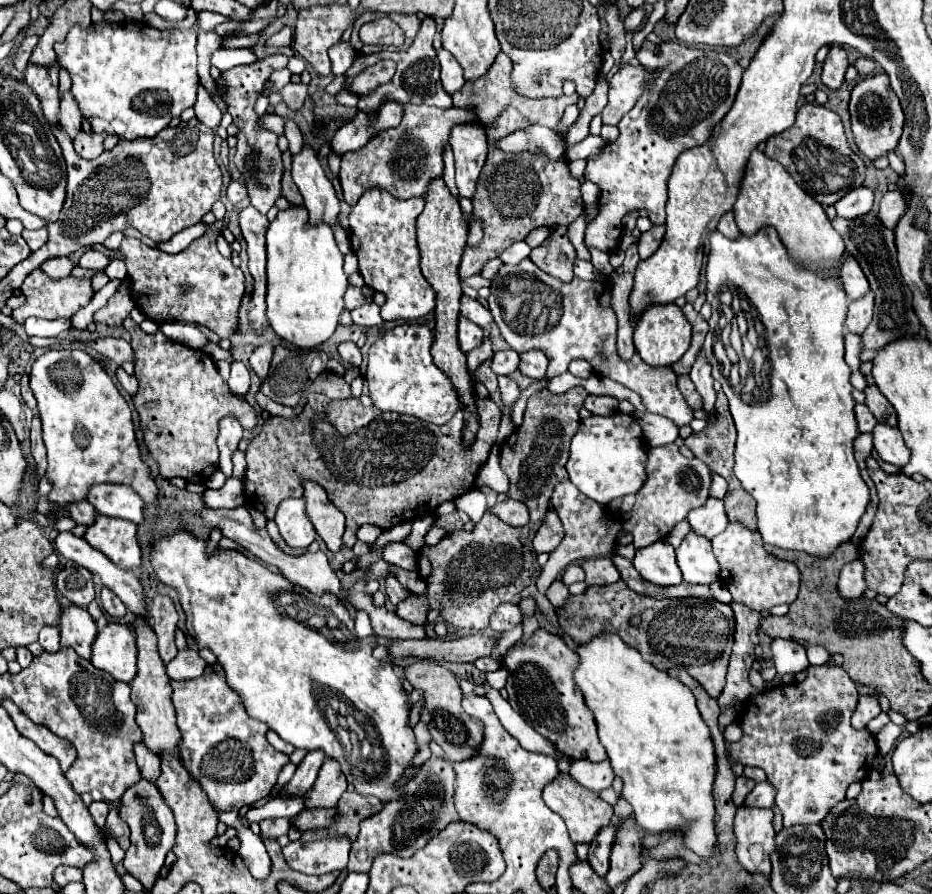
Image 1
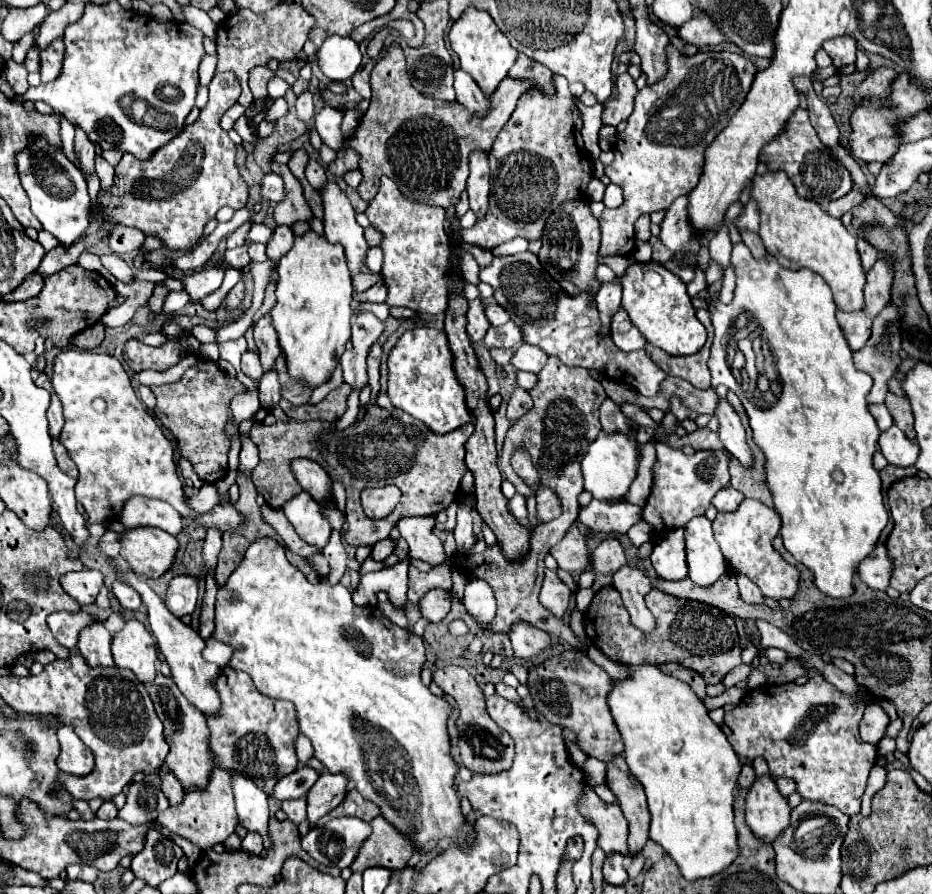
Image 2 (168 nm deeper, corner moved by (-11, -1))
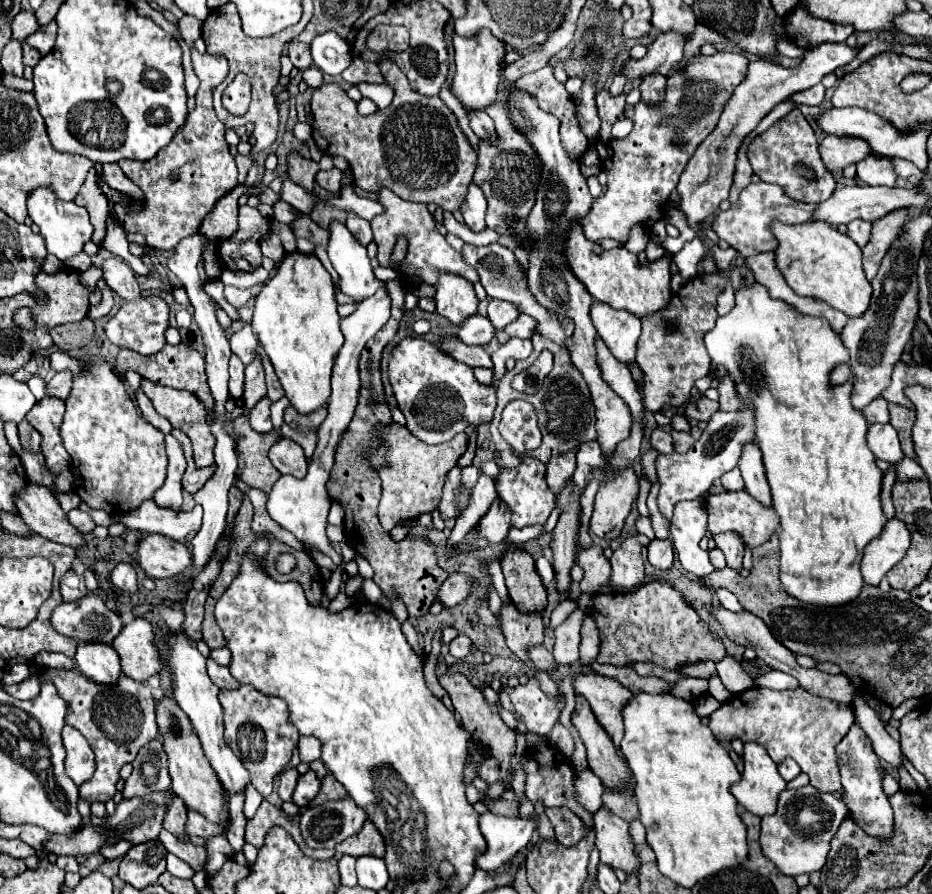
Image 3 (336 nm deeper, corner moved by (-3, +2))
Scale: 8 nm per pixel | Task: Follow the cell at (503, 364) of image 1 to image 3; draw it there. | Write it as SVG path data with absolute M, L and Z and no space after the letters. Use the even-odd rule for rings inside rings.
M476 313L476 315L464 319L464 323L458 327L456 337L466 345L486 345L486 343L490 343L494 331L496 329L492 327L492 323L486 317L482 317L480 313Z

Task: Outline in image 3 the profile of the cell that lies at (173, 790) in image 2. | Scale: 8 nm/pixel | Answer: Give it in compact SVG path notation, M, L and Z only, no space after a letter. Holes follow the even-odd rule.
M174 795L172 797L172 807L168 807L168 815L164 817L164 829L168 829L174 835L186 835L184 825L186 825L186 807L184 803Z

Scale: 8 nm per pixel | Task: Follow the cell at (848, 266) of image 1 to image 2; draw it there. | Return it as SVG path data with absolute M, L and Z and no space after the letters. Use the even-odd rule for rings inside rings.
M860 238L860 240L858 240L858 254L860 254L860 260L862 260L862 268L864 268L866 272L870 272L872 264L874 264L876 258L878 258L878 250L874 250L872 246L868 246L868 242L864 242L864 240Z

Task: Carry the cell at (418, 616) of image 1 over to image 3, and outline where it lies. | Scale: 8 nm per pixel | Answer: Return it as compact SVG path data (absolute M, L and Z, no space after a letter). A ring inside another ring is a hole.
M452 573L440 587L438 591L438 601L442 601L446 607L454 607L462 603L470 591L472 591L474 579L466 573Z

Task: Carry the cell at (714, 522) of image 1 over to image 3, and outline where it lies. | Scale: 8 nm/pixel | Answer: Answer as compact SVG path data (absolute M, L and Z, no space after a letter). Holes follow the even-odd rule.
M736 467L736 469L728 471L726 475L722 475L722 485L728 491L740 491L740 489L744 489L744 479L740 475L740 469Z

